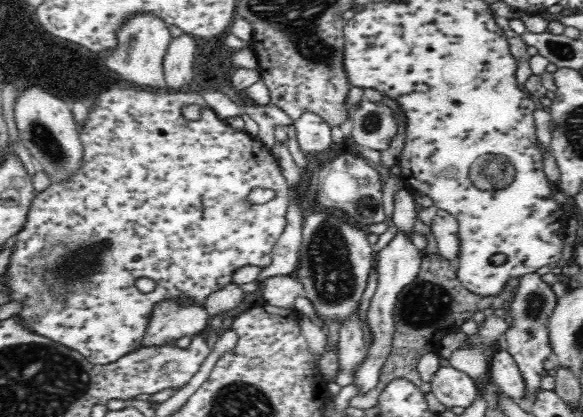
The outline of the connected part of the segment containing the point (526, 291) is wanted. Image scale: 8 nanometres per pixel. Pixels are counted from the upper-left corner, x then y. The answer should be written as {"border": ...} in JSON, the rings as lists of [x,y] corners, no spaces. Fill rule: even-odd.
{"border":[[[536,273],[520,277],[520,283],[516,287],[516,295],[510,301],[508,308],[513,311],[514,325],[506,331],[508,351],[517,362],[521,376],[526,384],[524,401],[534,401],[543,391],[542,379],[545,374],[544,362],[551,354],[548,332],[548,316],[554,311],[557,299],[552,292],[551,284],[542,280],[542,276]]]}

